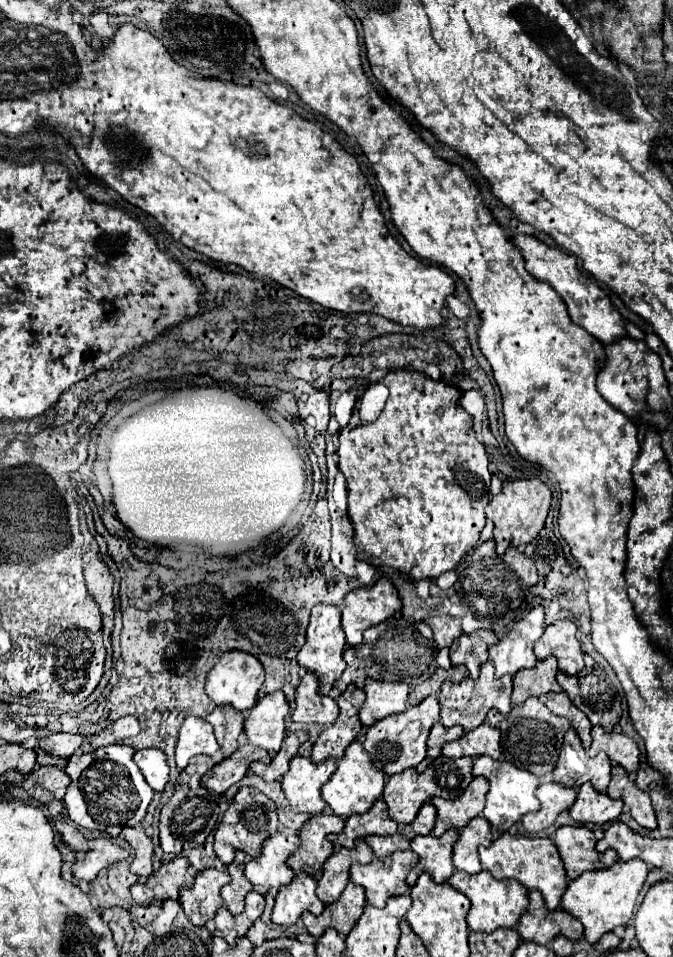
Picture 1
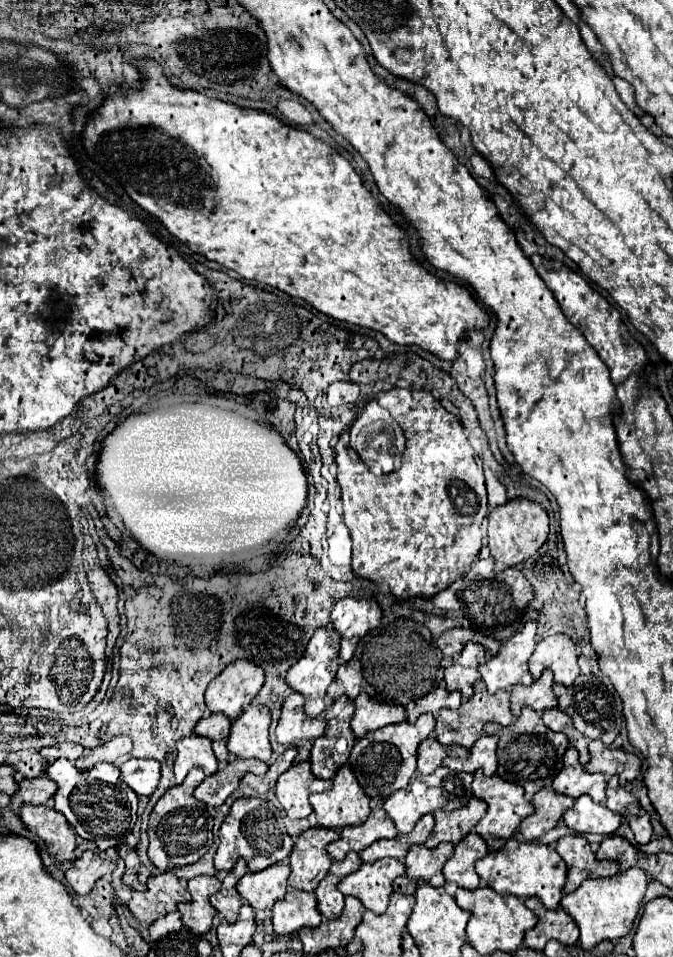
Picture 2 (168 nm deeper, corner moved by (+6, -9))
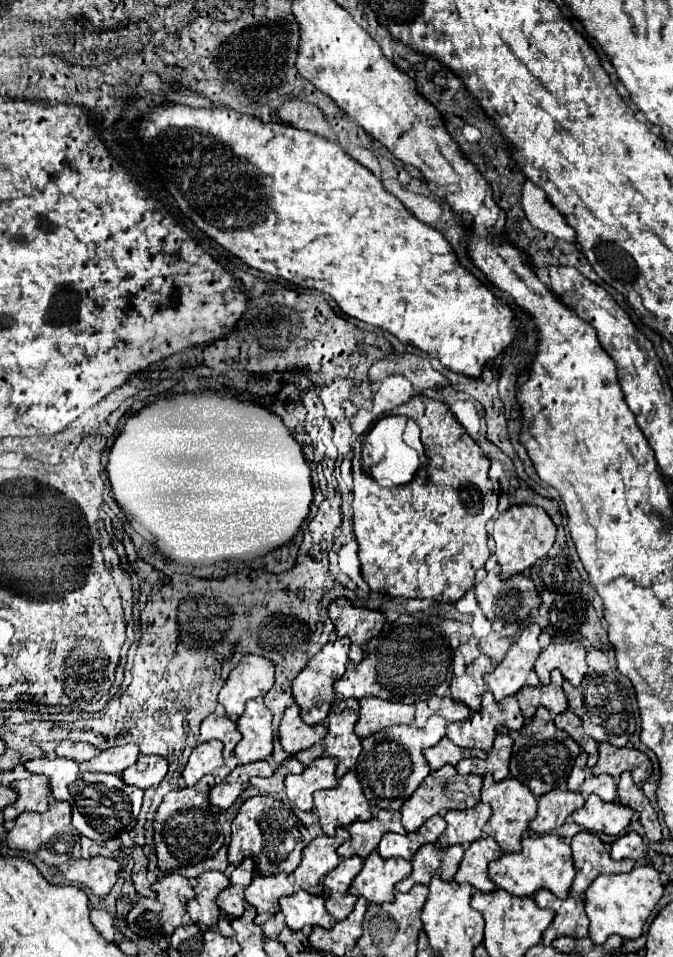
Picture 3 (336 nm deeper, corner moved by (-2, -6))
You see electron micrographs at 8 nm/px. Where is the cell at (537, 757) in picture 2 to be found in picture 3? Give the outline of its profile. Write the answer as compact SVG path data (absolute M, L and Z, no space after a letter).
M538 708L534 718L526 722L520 730L510 730L508 736L514 740L512 758L510 758L510 776L526 784L532 794L538 798L554 788L566 788L566 778L574 766L580 746L564 732L554 726L554 720L546 708Z

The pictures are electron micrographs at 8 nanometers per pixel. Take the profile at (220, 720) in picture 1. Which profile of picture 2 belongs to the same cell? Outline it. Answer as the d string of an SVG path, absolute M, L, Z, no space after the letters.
M212 713L210 717L204 717L196 723L194 733L208 737L212 741L212 749L214 755L220 763L228 761L228 749L226 749L226 741L228 741L228 733L230 733L230 719L222 713Z

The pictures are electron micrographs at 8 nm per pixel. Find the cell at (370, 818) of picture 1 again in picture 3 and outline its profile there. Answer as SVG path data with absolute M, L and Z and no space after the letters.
M374 808L374 816L368 822L354 822L348 828L348 832L350 832L350 840L338 848L340 858L350 858L350 856L366 858L370 852L378 848L386 832L406 834L400 822L400 812L378 810L378 808Z

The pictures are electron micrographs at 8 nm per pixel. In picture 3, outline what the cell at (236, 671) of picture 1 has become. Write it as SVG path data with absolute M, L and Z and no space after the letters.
M244 656L240 664L230 672L226 684L218 694L218 702L226 714L238 720L244 712L244 704L250 698L264 696L274 684L274 664L266 658Z

